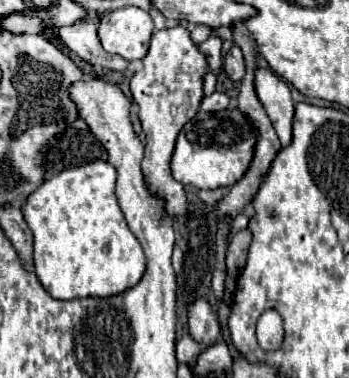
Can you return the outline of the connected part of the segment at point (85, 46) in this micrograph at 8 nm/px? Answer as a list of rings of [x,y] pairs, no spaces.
[[[90,17],[78,19],[74,25],[68,27],[58,27],[58,35],[70,51],[74,51],[78,57],[88,61],[98,71],[104,67],[114,71],[124,71],[128,65],[128,61],[120,59],[118,55],[110,55],[104,51],[96,35],[96,23],[90,21]]]

